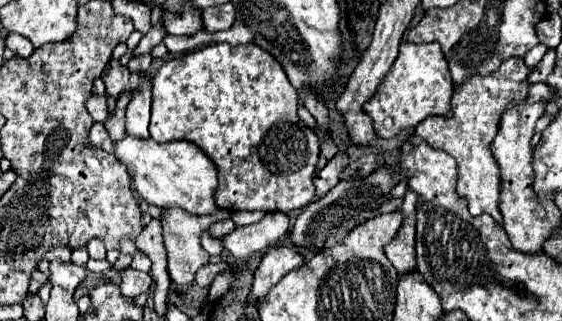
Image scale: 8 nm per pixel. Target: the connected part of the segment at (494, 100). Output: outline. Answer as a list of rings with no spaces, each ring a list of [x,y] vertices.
[[[511,57],[499,65],[487,77],[473,75],[455,87],[451,99],[451,117],[427,117],[421,125],[415,127],[415,135],[419,135],[427,145],[439,147],[449,153],[457,161],[457,191],[461,197],[469,199],[469,213],[483,215],[489,213],[495,221],[501,223],[501,215],[497,211],[497,193],[499,193],[499,173],[497,163],[489,151],[489,145],[499,129],[501,113],[509,103],[523,101],[527,95],[527,83],[523,81],[529,75],[529,67],[521,57]]]

